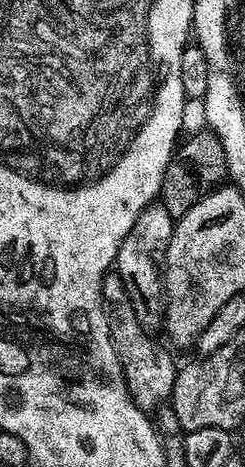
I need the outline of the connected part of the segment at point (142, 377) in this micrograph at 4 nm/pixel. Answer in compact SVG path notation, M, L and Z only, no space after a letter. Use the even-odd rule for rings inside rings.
M115 271L108 272L104 277L104 303L108 311L110 335L124 373L128 394L137 408L150 413L171 398L178 364L158 342L150 338L153 336L144 330L142 323L138 323L138 315L134 315L134 307L122 287L122 279Z

